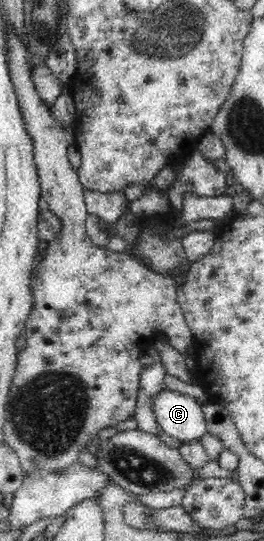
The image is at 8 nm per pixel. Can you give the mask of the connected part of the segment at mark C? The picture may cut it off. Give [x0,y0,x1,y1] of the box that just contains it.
[152,388,206,442]

